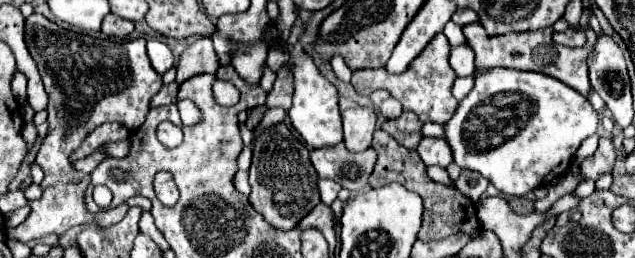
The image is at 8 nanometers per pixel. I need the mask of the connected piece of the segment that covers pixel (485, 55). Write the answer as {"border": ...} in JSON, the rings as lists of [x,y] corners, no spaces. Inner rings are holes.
{"border":[[[480,23],[466,25],[464,35],[468,39],[468,45],[476,53],[476,65],[478,67],[512,67],[520,71],[540,71],[544,75],[556,77],[568,87],[576,89],[580,95],[588,97],[592,87],[588,81],[588,67],[586,67],[586,57],[594,45],[594,39],[590,37],[586,49],[570,49],[564,45],[556,45],[552,41],[552,29],[540,29],[540,31],[524,31],[524,33],[506,33],[506,35],[496,35],[488,37],[484,33],[484,27]]]}

